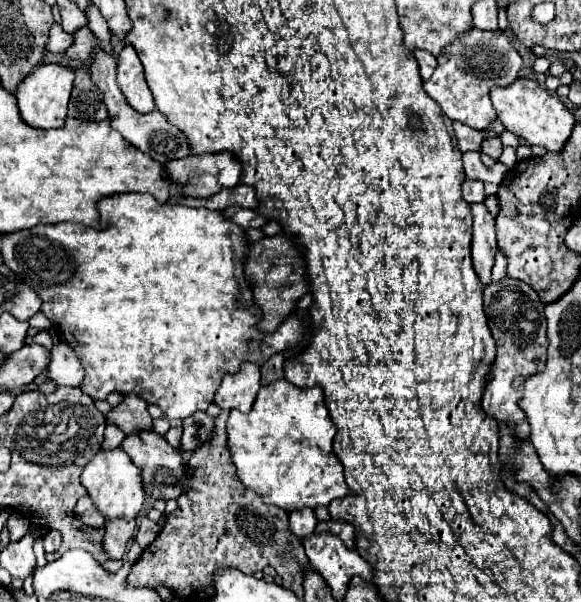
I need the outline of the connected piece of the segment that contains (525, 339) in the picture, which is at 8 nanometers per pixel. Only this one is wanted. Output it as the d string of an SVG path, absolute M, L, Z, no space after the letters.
M503 278L499 282L491 282L483 290L485 300L485 314L489 316L489 330L497 344L497 354L493 360L493 366L489 366L487 384L483 392L483 410L493 416L497 422L507 422L509 426L515 426L515 434L519 438L529 436L529 424L525 418L525 412L519 408L521 392L513 390L511 382L515 376L523 374L535 374L543 370L547 360L547 336L545 336L545 316L543 306L537 292L525 284L517 282L513 278Z

